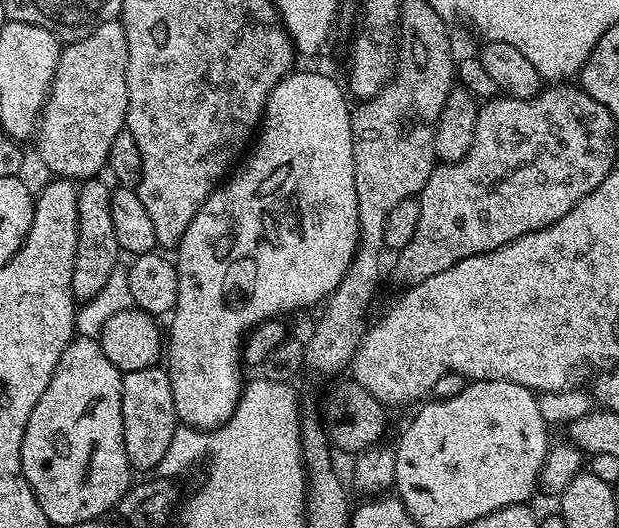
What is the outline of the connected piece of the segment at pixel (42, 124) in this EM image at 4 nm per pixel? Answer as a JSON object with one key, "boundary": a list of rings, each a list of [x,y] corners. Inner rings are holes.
{"boundary":[[[119,19],[101,23],[85,39],[62,46],[37,130],[39,157],[51,175],[82,183],[104,172],[109,147],[127,124],[128,63],[129,47]]]}

